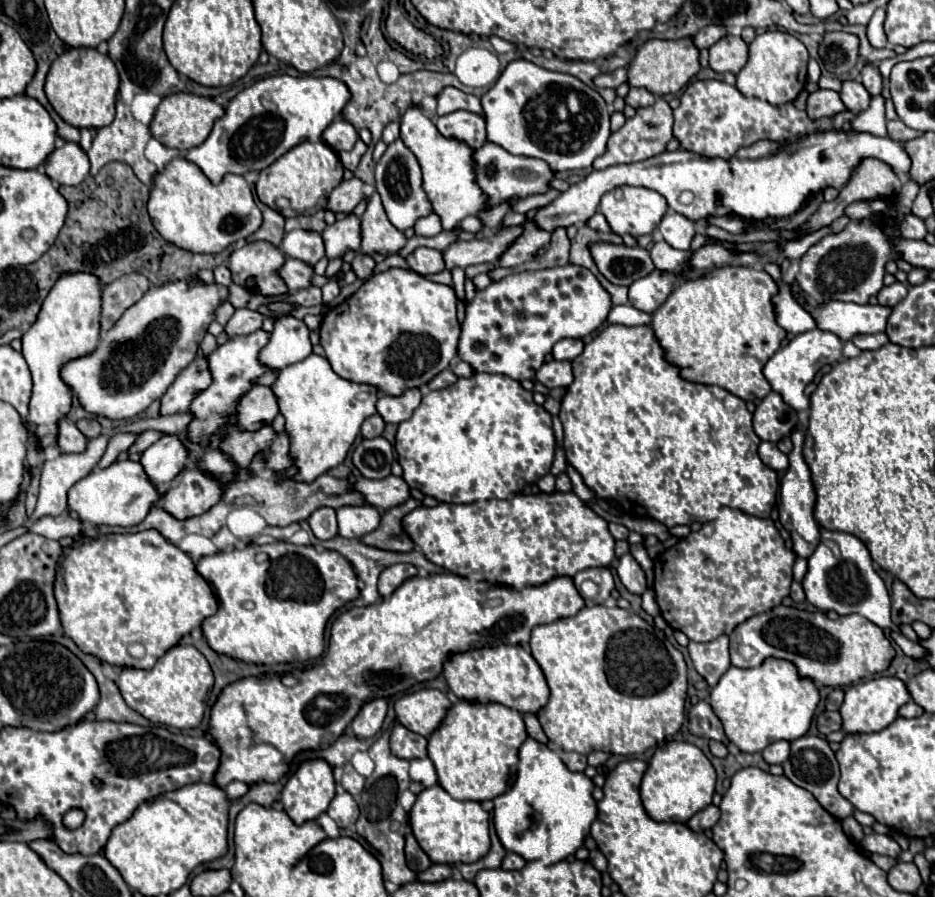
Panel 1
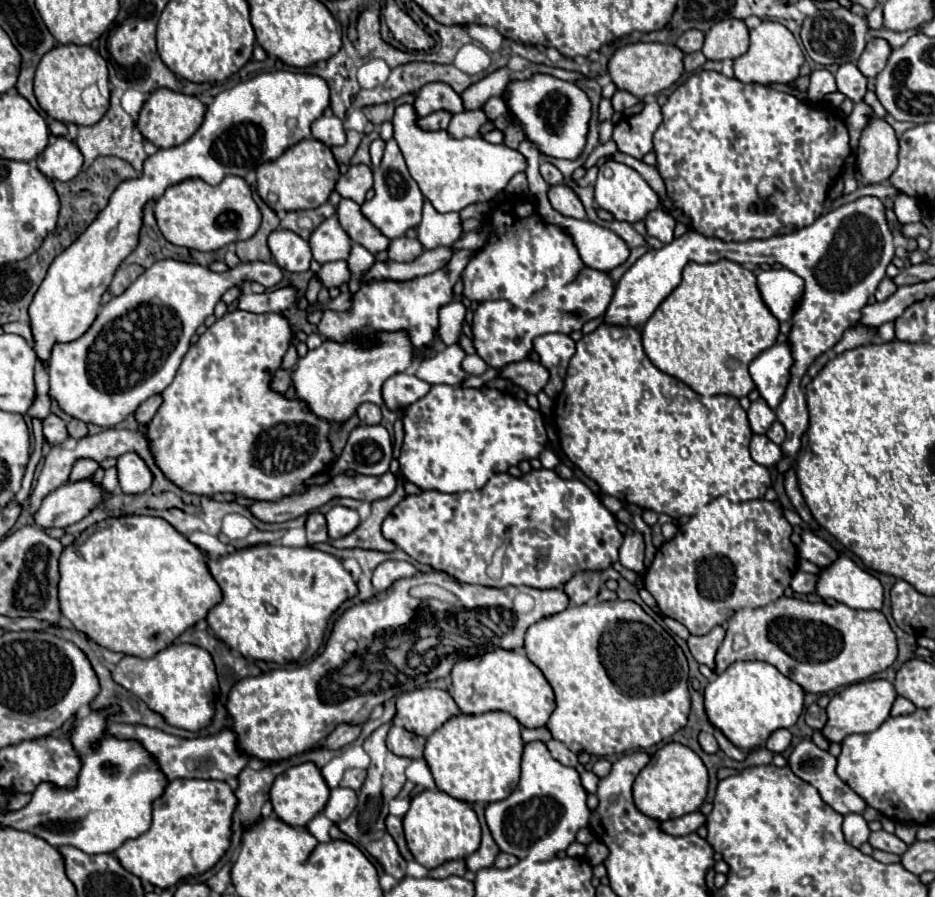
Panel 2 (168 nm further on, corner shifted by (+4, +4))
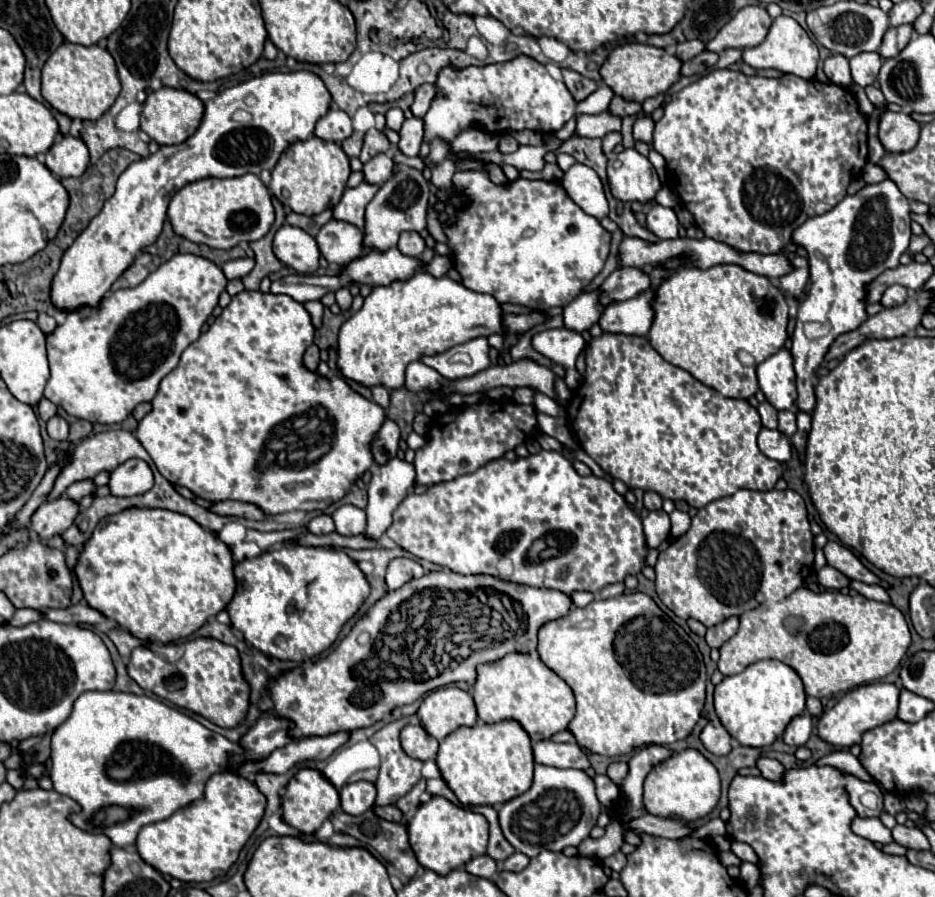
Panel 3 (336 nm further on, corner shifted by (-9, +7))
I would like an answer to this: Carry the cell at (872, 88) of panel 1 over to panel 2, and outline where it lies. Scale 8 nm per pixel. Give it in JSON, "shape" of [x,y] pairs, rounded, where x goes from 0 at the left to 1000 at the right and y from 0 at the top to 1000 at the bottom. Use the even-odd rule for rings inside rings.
{"shape":[[[935,41],[928,46],[924,59],[918,66],[918,77],[926,84],[926,86],[937,86],[937,81],[941,81],[941,77],[945,77],[950,64],[952,64],[954,55],[950,50],[948,43]]]}

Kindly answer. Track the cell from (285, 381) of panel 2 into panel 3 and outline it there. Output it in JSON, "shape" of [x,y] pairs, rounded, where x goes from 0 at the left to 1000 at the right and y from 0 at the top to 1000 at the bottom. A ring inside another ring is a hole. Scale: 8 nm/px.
{"shape":[[[333,384],[333,386],[328,388],[328,392],[326,392],[326,399],[324,399],[324,408],[326,408],[328,412],[337,415],[339,406],[341,406],[341,388],[339,388],[337,384]]]}

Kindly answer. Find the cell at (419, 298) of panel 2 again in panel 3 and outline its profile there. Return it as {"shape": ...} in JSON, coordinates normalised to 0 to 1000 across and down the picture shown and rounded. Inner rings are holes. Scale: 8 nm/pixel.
{"shape":[[[465,285],[455,301],[457,301],[461,308],[465,308],[465,310],[474,310],[474,308],[478,308],[478,303],[480,303],[482,299],[484,299],[484,288],[482,288],[482,285]]]}

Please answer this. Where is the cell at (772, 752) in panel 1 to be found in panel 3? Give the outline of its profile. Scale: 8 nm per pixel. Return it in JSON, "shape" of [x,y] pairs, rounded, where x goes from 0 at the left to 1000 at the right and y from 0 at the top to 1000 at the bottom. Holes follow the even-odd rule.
{"shape":[[[852,798],[844,805],[837,818],[837,827],[844,832],[859,832],[867,818],[867,798]]]}

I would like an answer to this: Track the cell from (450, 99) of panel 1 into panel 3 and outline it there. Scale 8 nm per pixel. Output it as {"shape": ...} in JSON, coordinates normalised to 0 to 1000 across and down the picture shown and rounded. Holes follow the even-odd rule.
{"shape":[[[452,94],[444,100],[444,114],[440,118],[442,129],[452,132],[459,123],[459,118],[463,116],[463,109],[467,109],[467,96],[465,94]]]}

